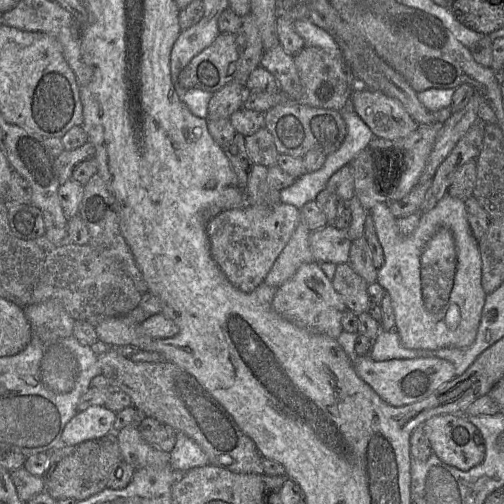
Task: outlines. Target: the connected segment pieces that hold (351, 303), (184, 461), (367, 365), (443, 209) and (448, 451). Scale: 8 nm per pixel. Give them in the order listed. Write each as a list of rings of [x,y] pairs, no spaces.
[[[348,263],[337,264],[331,282],[349,310],[357,316],[364,312],[368,313],[371,303],[367,292],[369,284]]]
[[[176,433],[175,446],[170,452],[171,467],[181,473],[210,465],[200,446],[183,433]]]
[[[361,356],[353,359],[353,367],[356,374],[383,401],[395,407],[421,401],[456,377],[454,365],[447,360],[436,357],[374,361],[369,356]]]
[[[445,194],[437,204],[428,212],[421,215],[419,223],[415,230],[408,236],[404,237],[399,233],[396,219],[387,204],[385,196],[381,198],[373,208],[368,211],[371,213],[373,222],[376,228],[379,242],[383,248],[384,262],[378,270],[377,280],[386,293],[391,298],[392,307],[395,315],[395,330],[399,334],[402,345],[409,349],[427,349],[437,350],[441,348],[467,348],[475,339],[479,322],[482,317],[482,312],[487,294],[482,287],[482,260],[480,255],[479,242],[474,237],[469,222],[467,220],[465,199],[454,198],[449,194]]]
[[[433,416],[422,425],[432,453],[447,465],[468,471],[485,457],[485,442],[466,416]]]

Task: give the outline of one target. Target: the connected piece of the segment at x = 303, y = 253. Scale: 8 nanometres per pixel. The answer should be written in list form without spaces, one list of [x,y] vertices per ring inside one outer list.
[[[301,220],[263,281],[266,285],[279,288],[303,264],[315,261],[309,244],[310,233],[308,226]]]

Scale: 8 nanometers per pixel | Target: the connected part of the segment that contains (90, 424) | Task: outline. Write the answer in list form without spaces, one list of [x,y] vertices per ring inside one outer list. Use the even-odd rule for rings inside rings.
[[[92,406],[77,412],[65,425],[61,443],[73,446],[99,439],[113,431],[116,413],[104,406]]]

